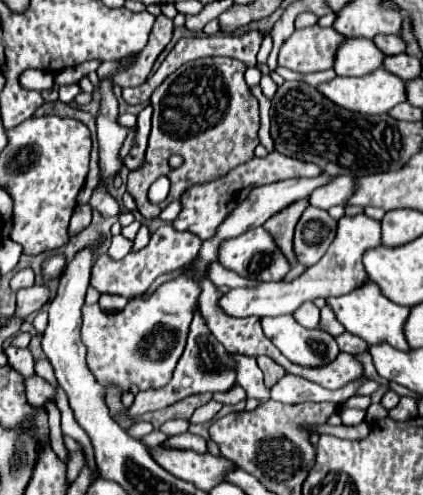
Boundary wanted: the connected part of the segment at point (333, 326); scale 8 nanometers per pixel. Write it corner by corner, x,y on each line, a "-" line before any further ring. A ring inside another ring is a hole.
324,306
324,308
320,310
320,330
322,330
322,332
328,332
328,334
333,337
344,332
344,326
336,320
334,312
332,312
328,306

